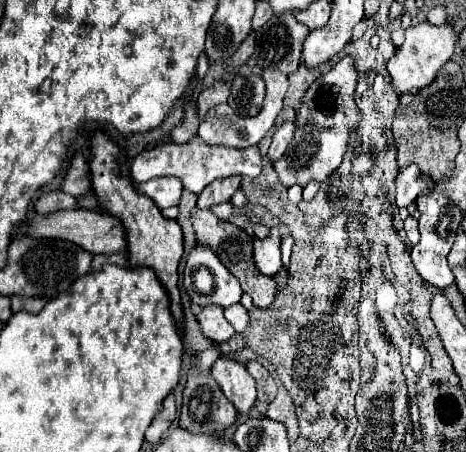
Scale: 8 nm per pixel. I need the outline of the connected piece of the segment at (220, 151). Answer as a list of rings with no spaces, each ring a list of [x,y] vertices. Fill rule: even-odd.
[[[195,136],[187,144],[161,144],[153,150],[143,150],[141,154],[135,156],[135,162],[131,162],[131,178],[133,182],[141,184],[153,178],[163,178],[163,176],[175,176],[181,180],[183,188],[201,194],[205,186],[209,186],[217,178],[229,178],[229,176],[259,176],[261,172],[261,154],[257,146],[249,146],[243,150],[237,148],[225,148],[225,146],[207,146],[201,142],[199,136]]]

